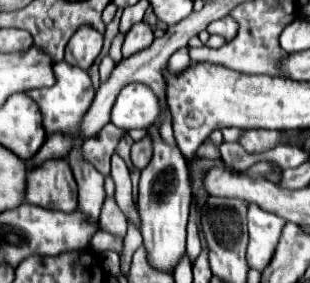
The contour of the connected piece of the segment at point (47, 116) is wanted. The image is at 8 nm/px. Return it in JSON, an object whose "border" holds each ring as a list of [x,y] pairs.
{"border":[[[65,60],[57,62],[53,70],[55,70],[55,76],[57,76],[55,86],[37,88],[37,90],[31,90],[27,94],[39,104],[39,108],[43,112],[43,126],[45,126],[47,134],[49,132],[75,132],[77,124],[81,124],[81,116],[85,116],[85,112],[89,110],[89,104],[93,102],[95,88],[91,84],[87,70],[71,66]]]}

